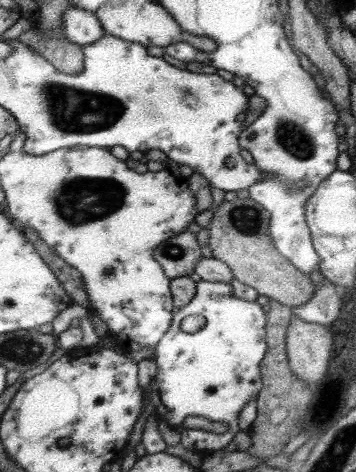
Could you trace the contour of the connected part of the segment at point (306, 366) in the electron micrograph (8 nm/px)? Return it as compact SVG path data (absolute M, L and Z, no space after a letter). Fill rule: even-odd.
M290 318L286 329L285 347L290 371L308 385L326 377L332 334L328 326Z

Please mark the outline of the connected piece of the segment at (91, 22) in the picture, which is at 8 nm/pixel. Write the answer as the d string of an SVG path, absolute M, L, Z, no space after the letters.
M72 6L63 12L60 29L68 41L82 47L92 44L104 36L103 26L94 14Z

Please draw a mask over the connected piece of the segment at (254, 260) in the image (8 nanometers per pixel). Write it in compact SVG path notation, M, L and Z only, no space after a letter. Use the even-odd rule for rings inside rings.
M252 199L222 202L210 222L209 247L214 258L225 262L233 278L255 288L258 294L290 308L307 304L315 291L312 279L285 259L271 242L270 213Z

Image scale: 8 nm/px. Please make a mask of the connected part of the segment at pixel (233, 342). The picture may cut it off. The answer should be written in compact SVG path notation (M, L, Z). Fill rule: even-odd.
M197 282L196 292L192 301L187 306L176 310L172 316L170 329L166 331L162 339L155 346L152 354L154 362L158 366L156 376L146 386L144 393L151 398L154 413L160 421L179 431L182 435L181 444L190 450L203 454L224 449L233 440L238 432L238 414L250 398L257 398L262 388L261 363L267 353L265 338L266 309L255 301L240 300L232 295L232 285L228 282ZM188 316L202 316L206 324L202 330L188 334L182 332L180 326L182 320ZM188 416L202 416L212 422L224 422L228 424L228 430L222 434L206 432L203 429L185 428L184 419Z

